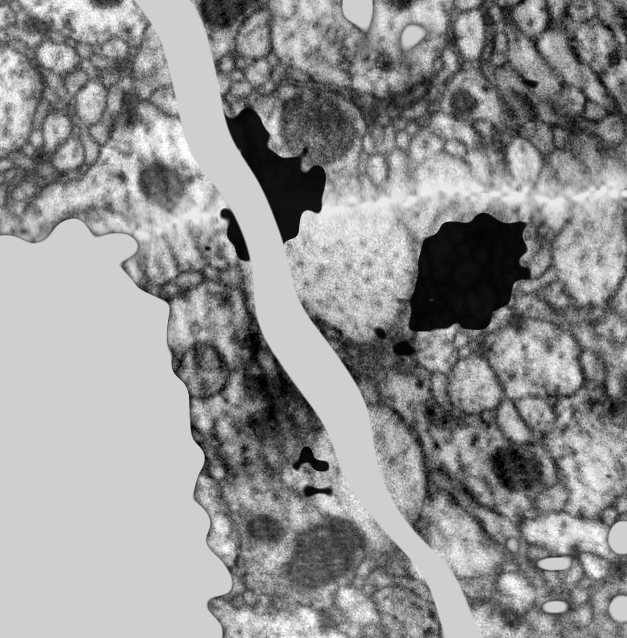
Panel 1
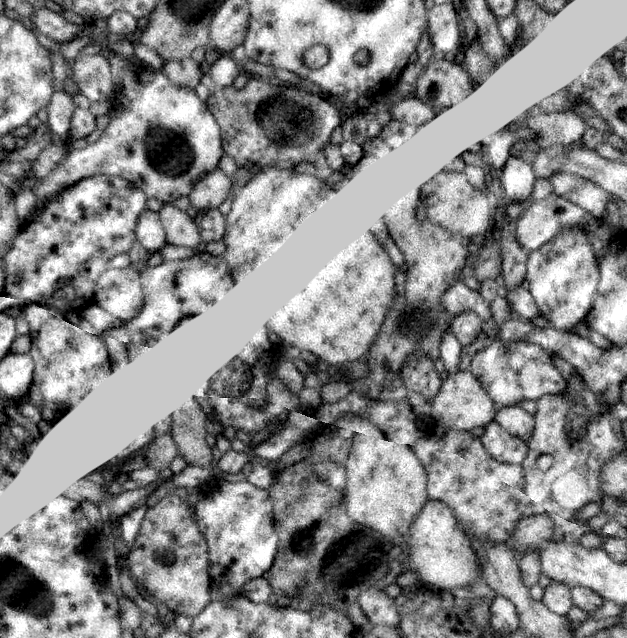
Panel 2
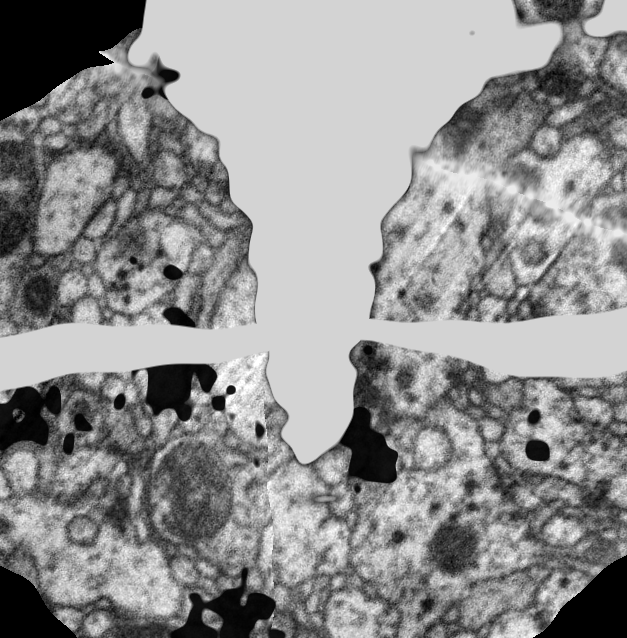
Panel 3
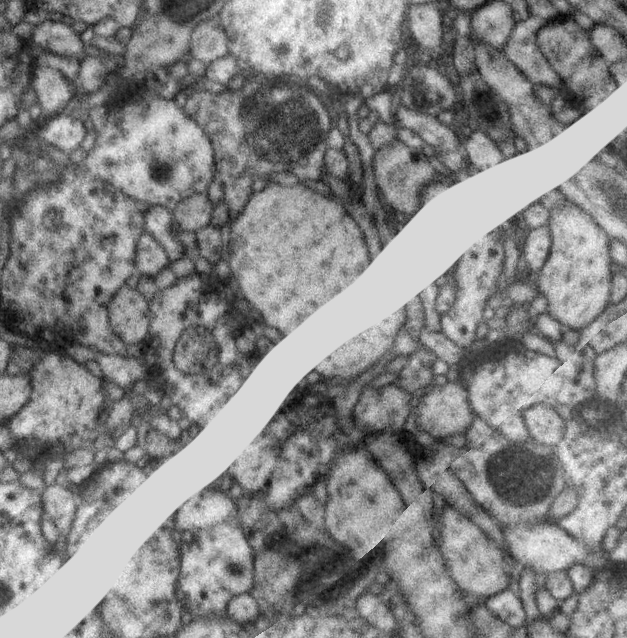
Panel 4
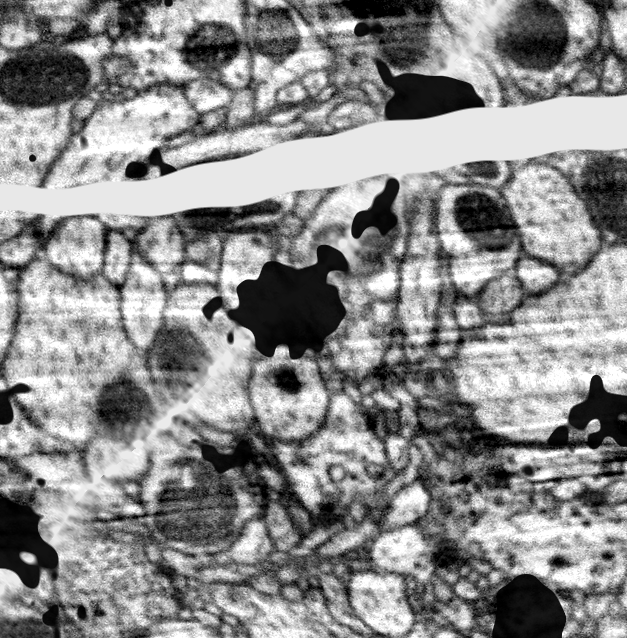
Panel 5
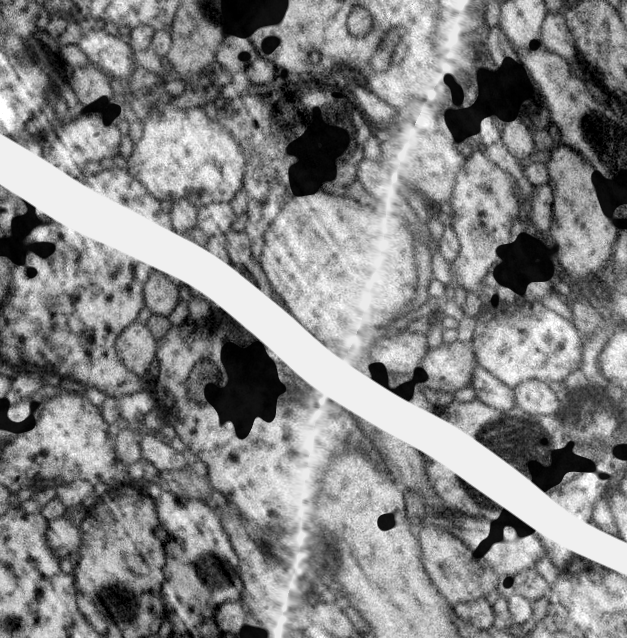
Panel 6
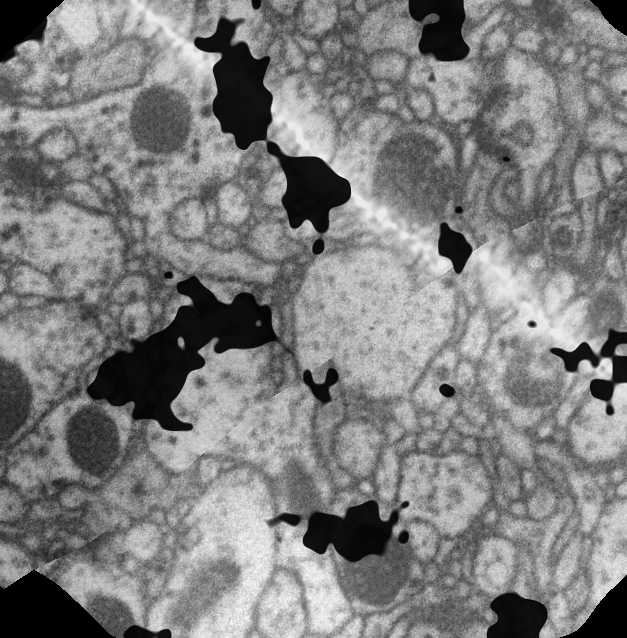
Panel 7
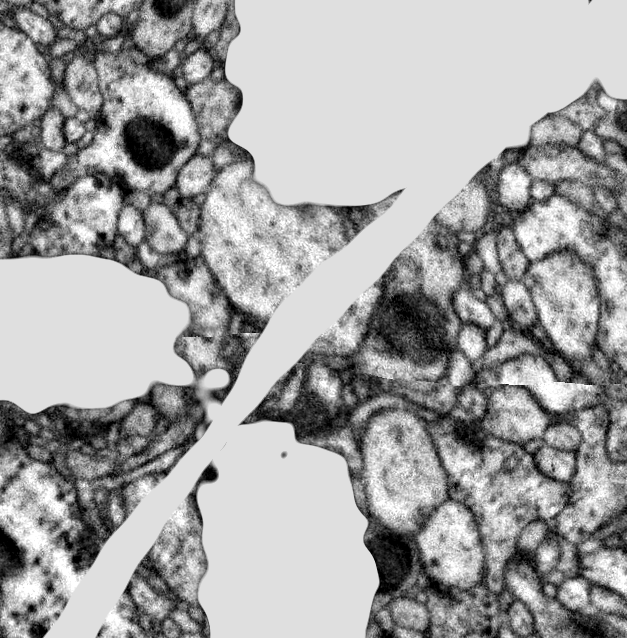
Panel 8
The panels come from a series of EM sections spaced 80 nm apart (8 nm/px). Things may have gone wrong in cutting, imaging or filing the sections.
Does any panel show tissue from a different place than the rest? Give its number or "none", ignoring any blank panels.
5

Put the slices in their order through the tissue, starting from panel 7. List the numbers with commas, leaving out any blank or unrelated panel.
7, 3, 6, 4, 1, 2, 8

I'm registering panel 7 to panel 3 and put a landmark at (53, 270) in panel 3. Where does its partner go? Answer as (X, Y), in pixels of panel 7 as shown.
(592, 335)

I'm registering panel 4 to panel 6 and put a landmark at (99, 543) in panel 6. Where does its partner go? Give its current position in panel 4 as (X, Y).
(84, 515)

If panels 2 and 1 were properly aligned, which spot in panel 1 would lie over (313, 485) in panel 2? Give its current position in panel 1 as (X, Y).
(274, 476)

